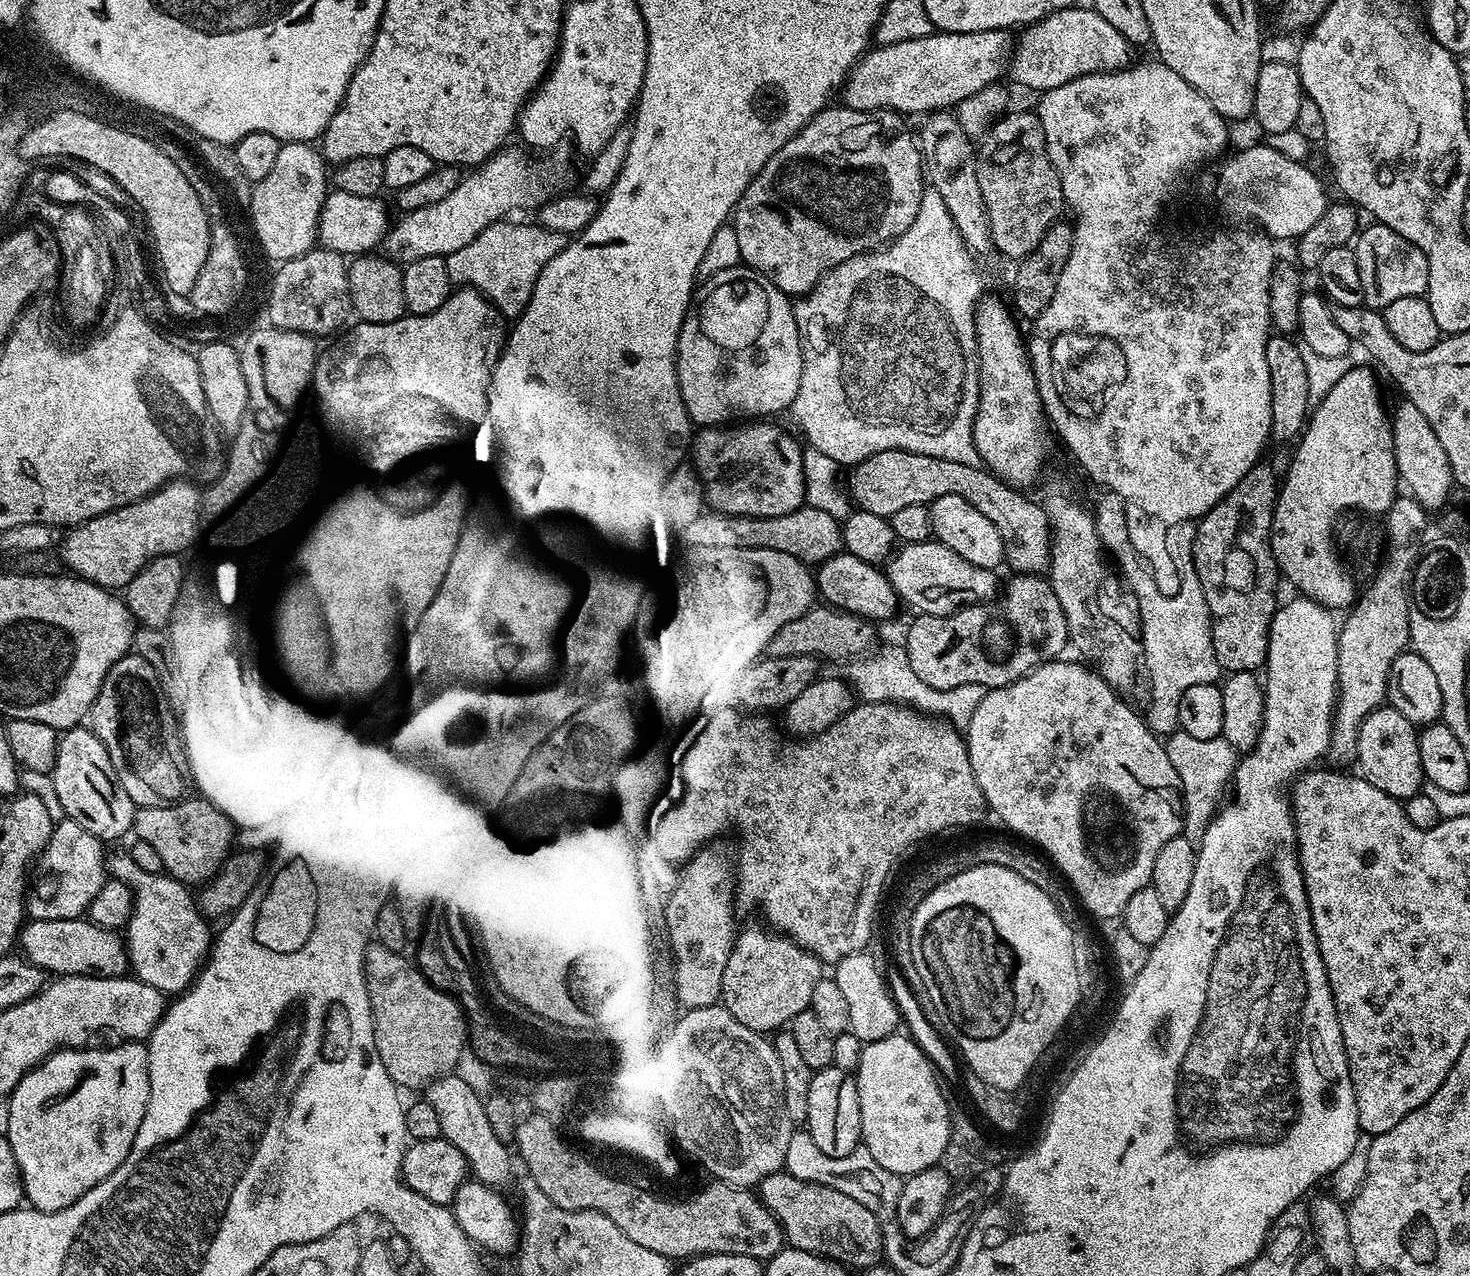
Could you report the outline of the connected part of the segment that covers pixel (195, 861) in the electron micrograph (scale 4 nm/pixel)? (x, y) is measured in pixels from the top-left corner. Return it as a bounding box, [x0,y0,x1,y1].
[132,798,234,886]

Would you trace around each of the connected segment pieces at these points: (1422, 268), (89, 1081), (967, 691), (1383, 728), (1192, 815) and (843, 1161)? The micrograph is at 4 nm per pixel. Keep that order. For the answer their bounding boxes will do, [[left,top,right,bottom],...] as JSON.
[[1354,222,1428,310],[7,1042,150,1212],[854,647,986,726],[1355,706,1425,802],[1163,729,1238,845],[783,1130,904,1224]]

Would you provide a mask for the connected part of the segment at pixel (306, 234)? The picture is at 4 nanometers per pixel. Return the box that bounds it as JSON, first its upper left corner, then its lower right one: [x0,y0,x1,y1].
[251,142,330,262]

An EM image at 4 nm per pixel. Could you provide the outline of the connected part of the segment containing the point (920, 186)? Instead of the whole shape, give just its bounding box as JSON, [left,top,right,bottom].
[734,106,926,298]

